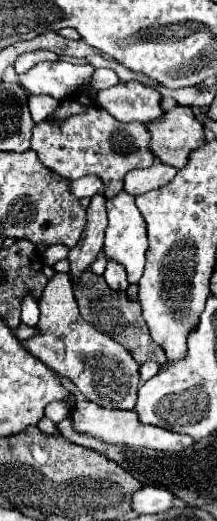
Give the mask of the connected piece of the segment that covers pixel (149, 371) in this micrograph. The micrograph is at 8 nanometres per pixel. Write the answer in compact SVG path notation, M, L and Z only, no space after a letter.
M146 361L144 365L140 365L140 381L148 381L150 377L154 377L160 371L160 365L154 361Z

